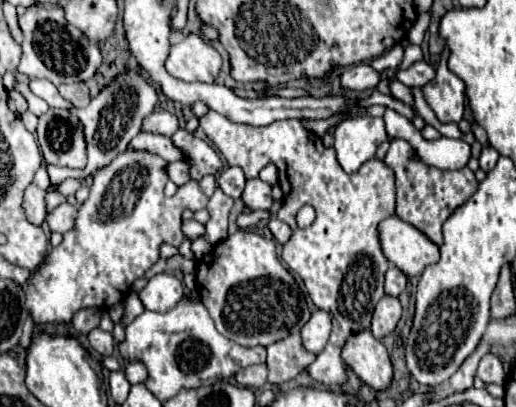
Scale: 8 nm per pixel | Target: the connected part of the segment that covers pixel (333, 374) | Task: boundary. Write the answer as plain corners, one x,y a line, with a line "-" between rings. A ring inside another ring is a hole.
210,110
200,118
200,128
230,166
244,170
246,178
252,178
252,174
268,162
278,168
284,202
276,216
294,228
294,236
282,250
284,262
300,274
314,306
332,314
334,326
326,348
316,356
314,364
310,364
308,372
320,384
342,384
346,380
346,364
340,358
340,348
350,332
370,328
372,310
384,296
388,258
382,252
378,224
394,216
396,186
392,168
372,158
358,172
346,174
336,160
334,148
326,148
320,136
304,130
300,120
280,120
254,128
236,124
-
306,204
316,208
316,220
306,228
298,228
296,214

